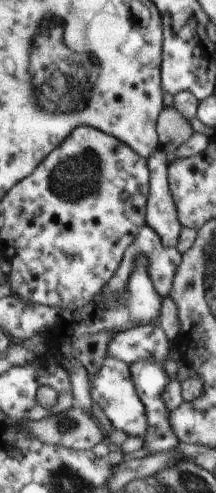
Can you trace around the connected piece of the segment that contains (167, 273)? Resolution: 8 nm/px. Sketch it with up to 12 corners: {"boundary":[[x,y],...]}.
{"boundary":[[150,225],[125,252],[105,291],[127,288],[140,260],[157,292],[169,296],[183,254],[165,245]]}

